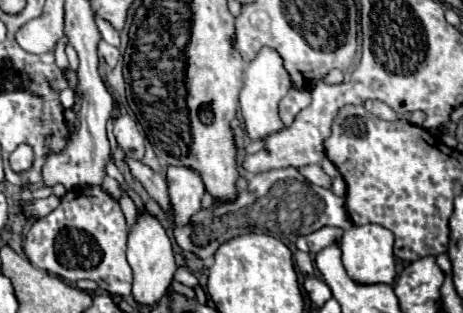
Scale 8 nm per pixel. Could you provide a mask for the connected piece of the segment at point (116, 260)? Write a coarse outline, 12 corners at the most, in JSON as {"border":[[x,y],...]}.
{"border":[[102,187],[72,189],[24,241],[34,267],[132,293],[126,221]]}

